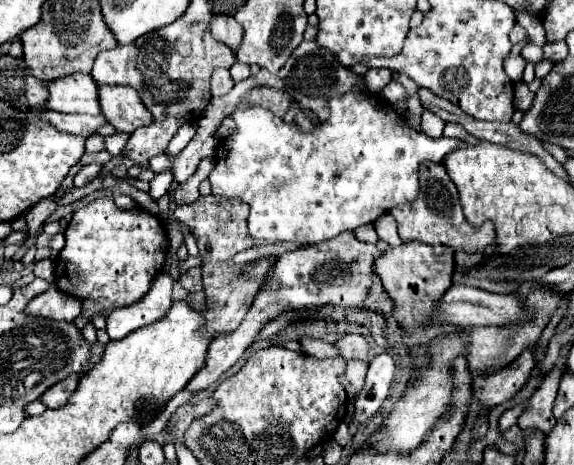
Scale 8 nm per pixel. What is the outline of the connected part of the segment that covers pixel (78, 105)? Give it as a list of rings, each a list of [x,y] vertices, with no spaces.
[[[71,74],[47,82],[49,98],[47,110],[69,112],[69,114],[97,114],[101,112],[97,100],[97,84],[89,74]]]

